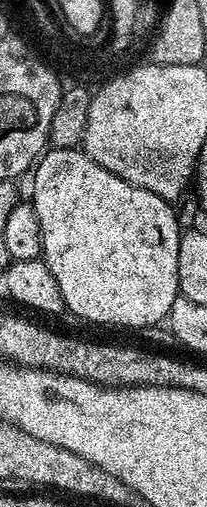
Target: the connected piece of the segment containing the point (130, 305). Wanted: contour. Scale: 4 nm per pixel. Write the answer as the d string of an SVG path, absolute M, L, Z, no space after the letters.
M55 147L47 150L39 158L33 168L34 175L34 196L32 202L36 209L36 217L40 217L40 233L42 234L42 254L41 258L48 265L52 277L56 277L56 285L60 285L60 293L66 302L65 310L71 311L74 315L79 315L82 319L87 319L90 323L107 323L110 327L148 327L153 328L161 324L167 318L172 309L172 301L179 298L178 290L178 219L174 216L174 211L169 202L156 193L148 193L148 189L140 189L96 165L96 161L89 159L85 151L69 147L60 149Z

